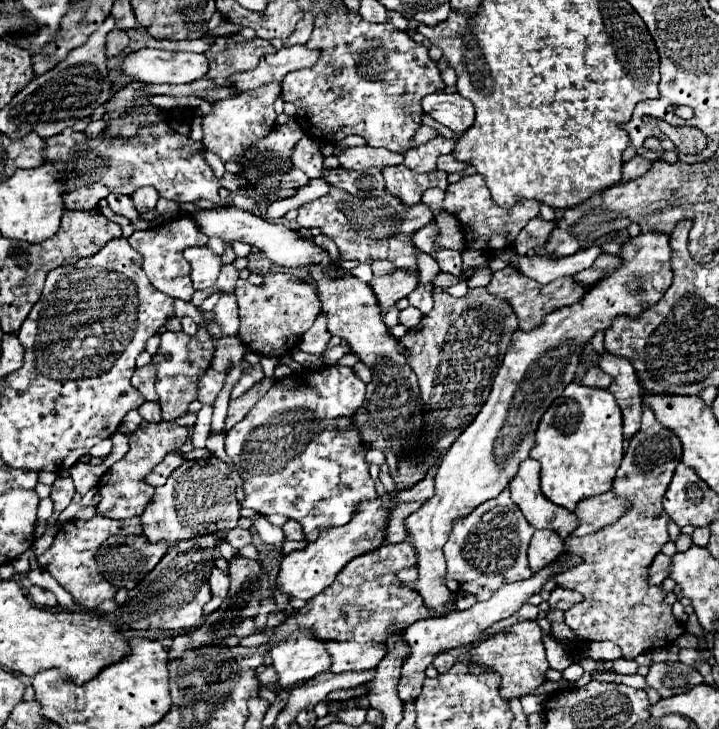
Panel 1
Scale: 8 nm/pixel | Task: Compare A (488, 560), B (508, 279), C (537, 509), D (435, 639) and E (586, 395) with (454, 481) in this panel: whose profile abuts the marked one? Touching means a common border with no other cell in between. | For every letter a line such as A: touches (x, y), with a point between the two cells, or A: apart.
A: touches (450, 534)
B: touches (553, 311)
C: touches (516, 472)
D: touches (445, 613)
E: touches (542, 416)

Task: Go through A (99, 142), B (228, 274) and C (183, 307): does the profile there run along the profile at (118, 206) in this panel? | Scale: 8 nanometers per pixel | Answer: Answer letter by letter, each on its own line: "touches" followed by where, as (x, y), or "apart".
A: touches (117, 194)
B: apart
C: apart

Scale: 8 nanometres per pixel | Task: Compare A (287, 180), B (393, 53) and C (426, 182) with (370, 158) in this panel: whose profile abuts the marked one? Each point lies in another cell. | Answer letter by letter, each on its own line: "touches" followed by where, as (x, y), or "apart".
A: apart
B: touches (385, 148)
C: touches (391, 165)

